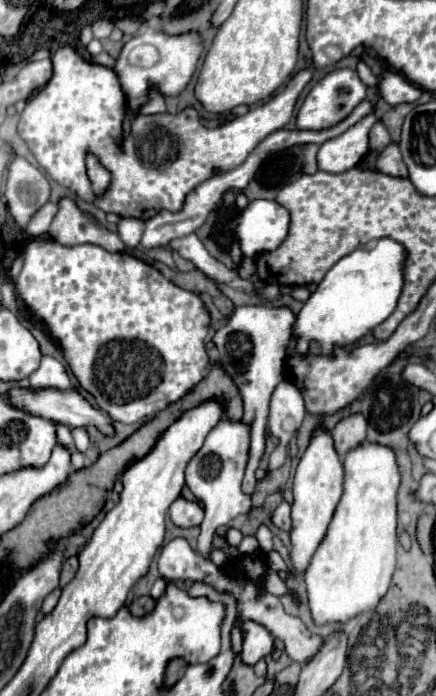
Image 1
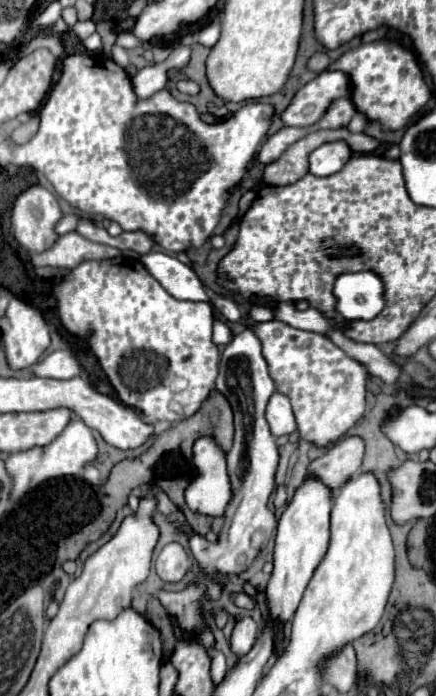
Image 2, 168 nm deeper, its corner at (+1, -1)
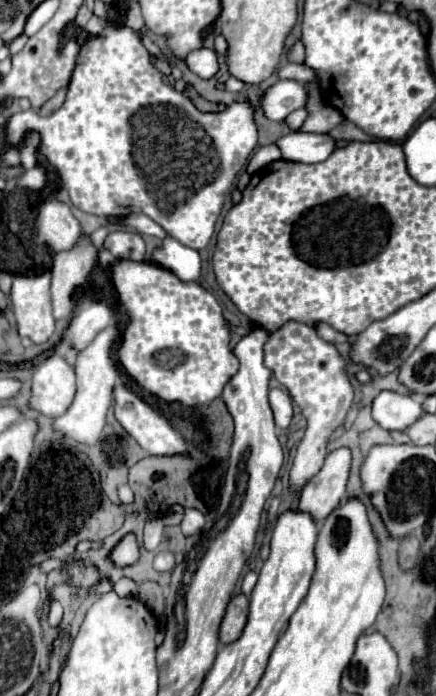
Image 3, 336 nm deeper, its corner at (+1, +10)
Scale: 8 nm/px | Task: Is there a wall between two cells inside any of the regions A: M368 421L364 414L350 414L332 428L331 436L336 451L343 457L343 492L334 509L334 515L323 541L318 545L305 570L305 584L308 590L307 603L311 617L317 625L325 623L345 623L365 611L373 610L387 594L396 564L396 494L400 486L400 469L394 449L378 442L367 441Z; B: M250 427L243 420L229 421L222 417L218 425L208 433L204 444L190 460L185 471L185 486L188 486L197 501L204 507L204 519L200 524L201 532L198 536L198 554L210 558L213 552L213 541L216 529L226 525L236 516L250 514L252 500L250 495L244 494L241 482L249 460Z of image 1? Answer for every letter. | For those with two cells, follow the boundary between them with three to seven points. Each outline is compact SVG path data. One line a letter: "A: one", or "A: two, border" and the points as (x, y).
A: two, border (366, 441), (362, 441), (352, 447), (343, 457)
B: one

